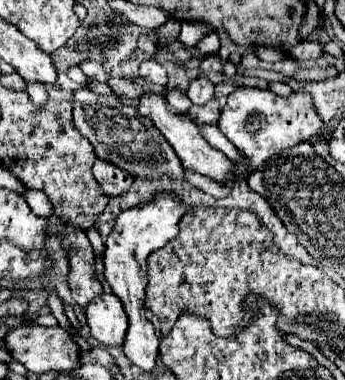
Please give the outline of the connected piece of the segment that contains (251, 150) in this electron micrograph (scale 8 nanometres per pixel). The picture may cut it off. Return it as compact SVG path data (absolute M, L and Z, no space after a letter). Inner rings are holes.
M238 86L228 96L228 102L222 108L218 128L248 158L248 168L238 166L238 174L236 174L236 178L246 178L252 168L262 166L272 154L284 148L292 148L318 134L320 118L306 92L292 94L290 98L280 98L270 90Z

